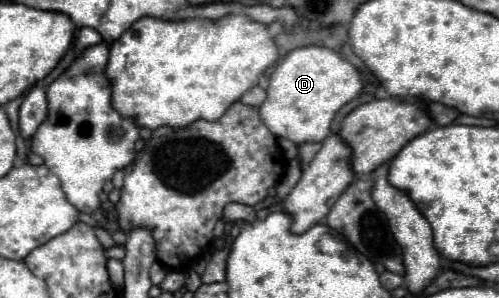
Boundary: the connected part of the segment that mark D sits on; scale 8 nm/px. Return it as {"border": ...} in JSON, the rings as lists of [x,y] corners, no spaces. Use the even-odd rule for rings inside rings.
{"border":[[[321,46],[295,48],[273,70],[265,104],[259,106],[259,116],[277,138],[287,138],[295,144],[321,142],[329,134],[335,112],[357,98],[361,88],[361,74],[337,52]]]}

